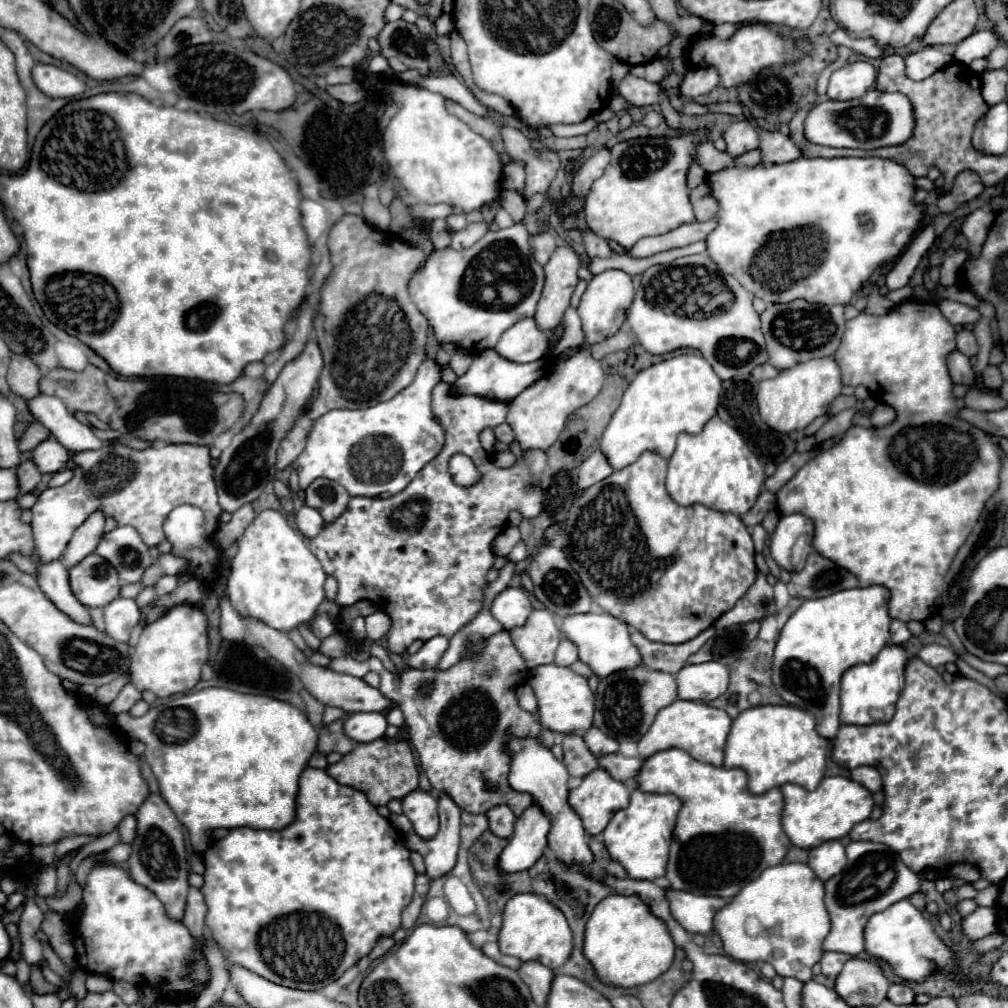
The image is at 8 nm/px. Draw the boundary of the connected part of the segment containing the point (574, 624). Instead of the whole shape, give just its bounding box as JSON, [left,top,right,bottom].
[560,613,640,677]

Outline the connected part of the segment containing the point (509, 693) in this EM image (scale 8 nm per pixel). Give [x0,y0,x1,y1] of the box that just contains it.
[374,631,554,817]

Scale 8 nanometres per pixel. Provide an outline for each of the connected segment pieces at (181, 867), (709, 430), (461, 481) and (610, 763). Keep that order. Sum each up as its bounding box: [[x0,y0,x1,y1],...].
[[128,793,188,921],[666,417,764,515],[448,453,480,487],[598,753,644,781]]

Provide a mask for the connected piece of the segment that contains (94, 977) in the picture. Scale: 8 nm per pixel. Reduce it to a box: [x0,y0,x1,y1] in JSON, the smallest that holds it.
[86,973,112,993]

